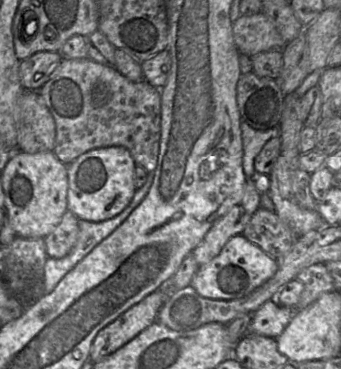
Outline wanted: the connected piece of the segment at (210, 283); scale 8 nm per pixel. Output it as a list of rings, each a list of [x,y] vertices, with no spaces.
[[[240,234],[232,237],[209,263],[198,267],[190,286],[204,298],[234,300],[250,294],[272,278],[277,270],[276,259]]]

